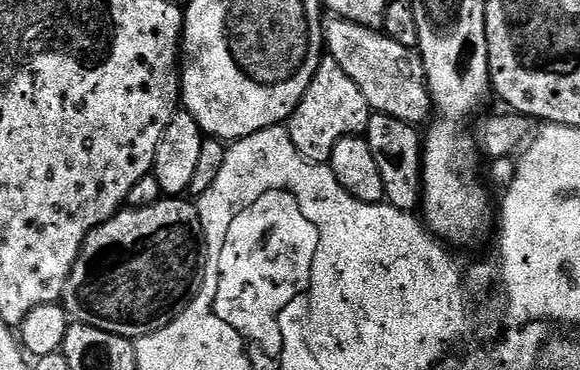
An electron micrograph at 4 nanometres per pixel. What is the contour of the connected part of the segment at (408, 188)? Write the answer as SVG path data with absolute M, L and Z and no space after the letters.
M380 114L370 115L363 139L371 146L379 175L383 177L385 200L392 208L401 212L416 213L421 202L421 149L423 136L414 125L406 120Z

